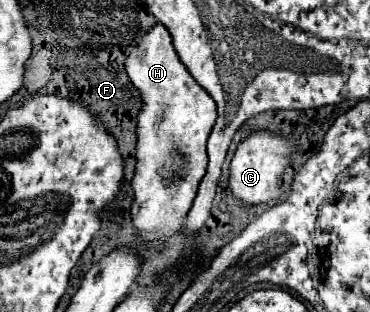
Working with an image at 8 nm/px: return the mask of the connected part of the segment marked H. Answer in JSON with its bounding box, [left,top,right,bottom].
[126,23,216,247]

